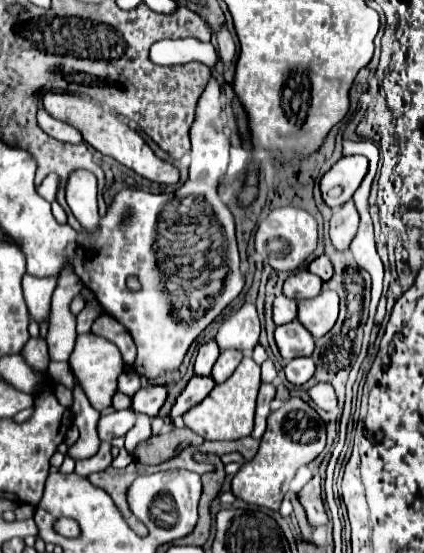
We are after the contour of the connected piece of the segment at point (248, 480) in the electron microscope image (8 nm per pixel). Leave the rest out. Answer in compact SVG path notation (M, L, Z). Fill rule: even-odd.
M303 399L285 401L277 411L267 417L267 431L261 437L261 447L257 455L241 465L233 477L231 491L235 497L251 505L261 505L273 511L279 511L283 501L283 483L289 483L297 469L313 461L325 449L325 429L317 411Z

